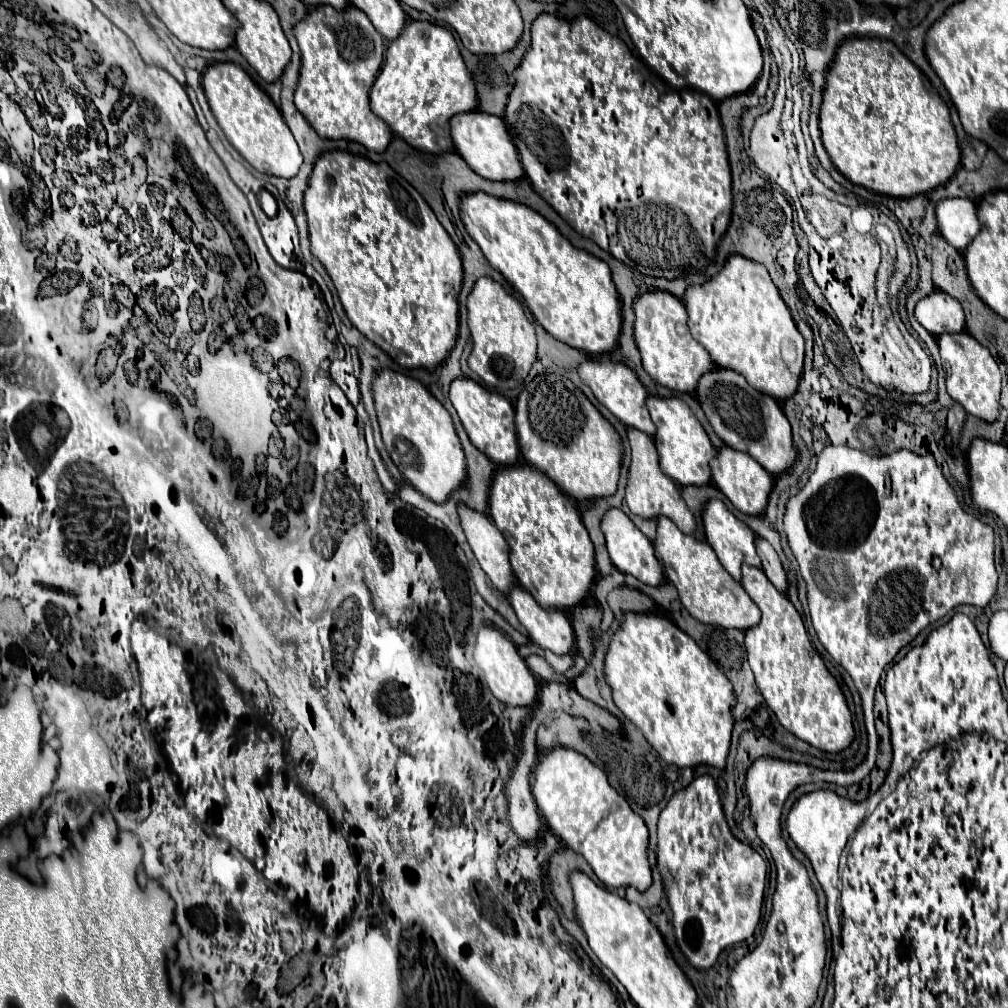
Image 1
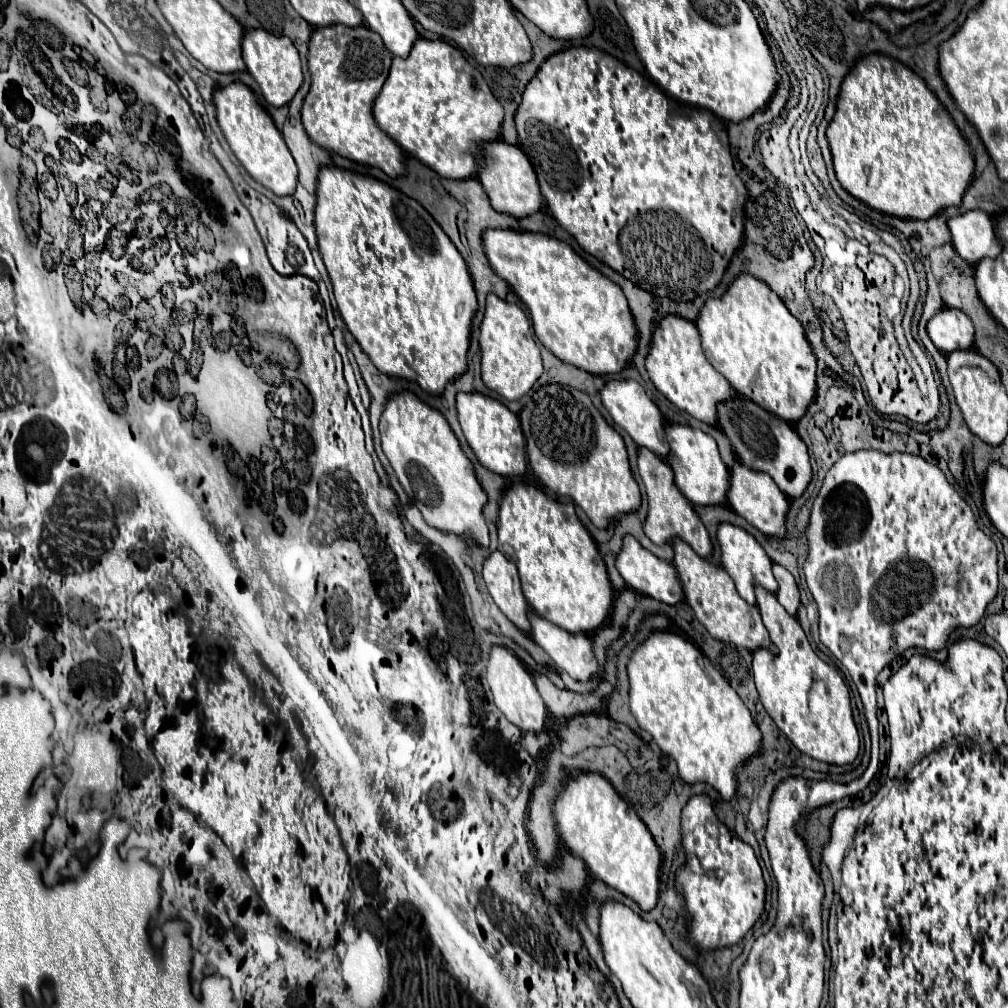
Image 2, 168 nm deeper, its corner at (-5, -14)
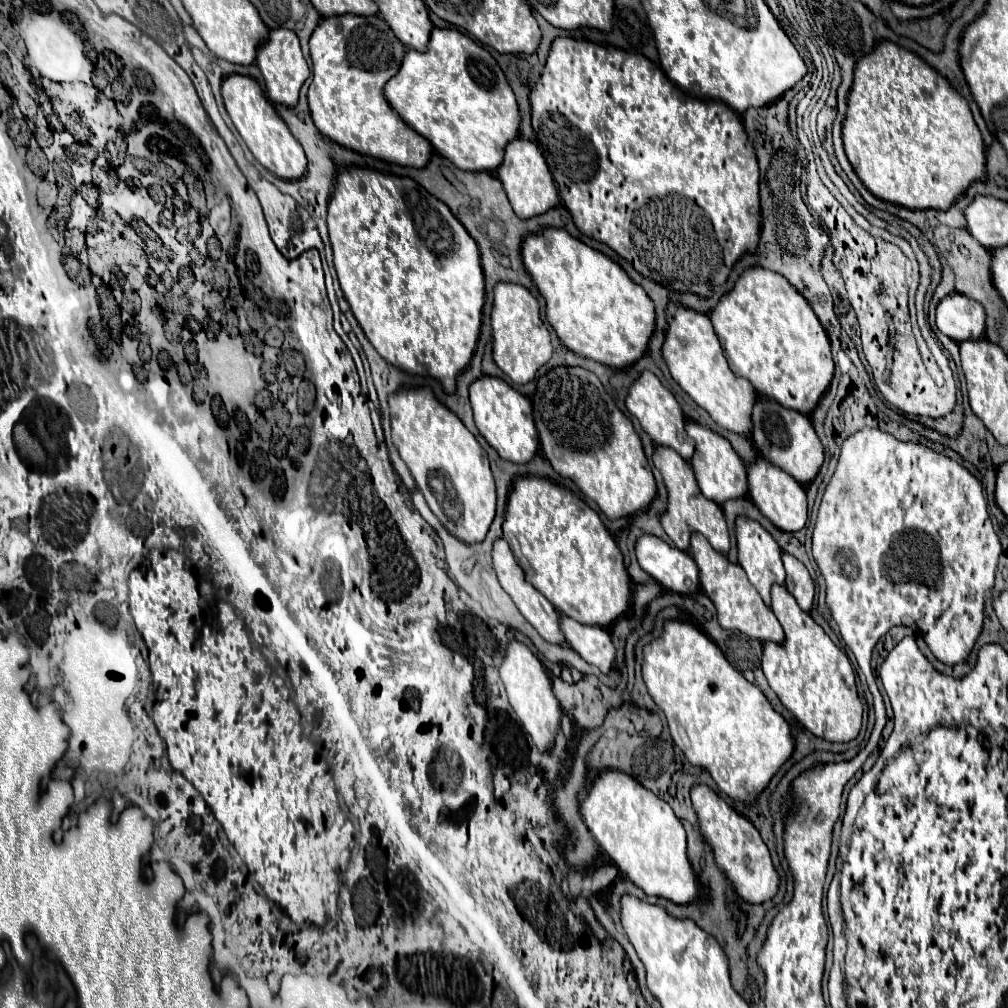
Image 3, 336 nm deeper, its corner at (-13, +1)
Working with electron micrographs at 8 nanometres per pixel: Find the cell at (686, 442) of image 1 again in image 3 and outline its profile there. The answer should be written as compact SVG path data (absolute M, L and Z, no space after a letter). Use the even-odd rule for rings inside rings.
M692 420L686 422L686 432L696 444L696 452L690 460L690 466L696 474L696 480L698 480L698 486L700 486L702 494L708 500L714 500L716 504L732 500L734 496L744 496L746 488L748 488L748 484L746 484L746 466L740 460L740 456L734 452L734 448L730 446L730 442L726 438L722 438L720 434L716 434L714 430L710 430L708 426L692 422Z

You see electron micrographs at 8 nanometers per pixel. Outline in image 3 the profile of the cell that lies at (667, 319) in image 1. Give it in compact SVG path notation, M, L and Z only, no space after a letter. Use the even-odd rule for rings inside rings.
M670 304L668 308L668 332L662 346L662 358L678 382L678 386L704 408L716 424L736 434L750 434L750 408L754 406L756 392L746 378L738 378L722 352L722 346L714 334L708 314Z

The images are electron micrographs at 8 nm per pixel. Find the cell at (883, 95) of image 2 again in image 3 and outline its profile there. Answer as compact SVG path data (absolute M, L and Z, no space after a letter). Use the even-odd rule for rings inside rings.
M890 40L878 42L854 68L842 140L846 156L862 184L876 198L910 210L946 210L974 180L986 180L984 142L968 102L918 54Z

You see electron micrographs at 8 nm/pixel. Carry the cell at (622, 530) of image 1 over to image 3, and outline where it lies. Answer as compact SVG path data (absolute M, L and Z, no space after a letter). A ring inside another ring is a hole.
M644 534L636 540L634 552L640 568L666 590L682 596L698 590L698 566L688 552L668 546L664 540L650 534Z

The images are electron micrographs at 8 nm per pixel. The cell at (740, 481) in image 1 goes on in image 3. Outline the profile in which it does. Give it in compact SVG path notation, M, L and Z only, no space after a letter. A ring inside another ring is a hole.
M756 458L748 466L748 496L776 528L782 528L784 532L798 532L806 526L808 504L804 488L790 474L782 472L782 468L770 464L764 458Z

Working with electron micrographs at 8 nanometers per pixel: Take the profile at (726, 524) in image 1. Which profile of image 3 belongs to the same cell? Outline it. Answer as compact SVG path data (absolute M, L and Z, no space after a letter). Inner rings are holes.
M740 516L736 520L736 548L738 548L738 562L744 568L744 572L748 574L748 580L758 590L762 600L770 606L772 584L784 584L784 578L786 578L786 572L784 572L784 566L780 560L780 556L782 556L780 546L774 542L774 538L756 520Z

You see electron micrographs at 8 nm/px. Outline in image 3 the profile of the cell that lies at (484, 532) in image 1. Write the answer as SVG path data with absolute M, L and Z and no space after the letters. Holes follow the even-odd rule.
M500 538L500 540L494 542L492 558L494 558L494 570L496 570L496 574L498 574L498 580L500 580L502 588L504 588L504 590L508 592L508 596L514 600L514 604L518 606L518 610L522 612L522 616L524 616L524 618L538 630L538 634L540 634L542 638L546 638L548 642L566 644L566 640L562 640L562 632L560 632L560 628L558 628L560 612L558 612L532 584L526 582L524 572L522 572L522 568L518 566L518 562L516 562L516 558L514 558L514 554L512 554L512 550L510 550L510 546L508 546L508 542L506 542L504 538Z

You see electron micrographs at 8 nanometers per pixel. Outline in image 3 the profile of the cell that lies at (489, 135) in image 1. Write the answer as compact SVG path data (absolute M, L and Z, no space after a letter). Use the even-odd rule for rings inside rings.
M514 138L508 146L506 146L506 156L504 162L500 164L500 168L496 170L500 182L504 184L504 190L508 194L508 200L514 208L514 212L522 218L530 218L530 216L538 216L544 214L546 210L558 206L560 196L556 190L556 184L552 180L552 174L548 170L548 164L540 152L540 148L524 138Z

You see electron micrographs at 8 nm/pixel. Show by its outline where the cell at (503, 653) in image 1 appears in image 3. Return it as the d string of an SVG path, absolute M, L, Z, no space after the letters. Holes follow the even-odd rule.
M512 640L506 648L506 656L500 664L500 678L504 682L510 706L514 708L518 720L534 738L534 744L540 750L548 750L554 742L556 730L560 728L560 704L552 694L550 676L546 674L542 662L530 652L530 648L518 640Z

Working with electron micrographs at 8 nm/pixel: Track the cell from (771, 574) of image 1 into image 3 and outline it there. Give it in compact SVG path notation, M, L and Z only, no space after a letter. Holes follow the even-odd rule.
M782 554L782 562L786 568L786 588L796 598L798 606L802 610L810 610L814 602L814 582L806 570L806 566L796 560L792 554Z

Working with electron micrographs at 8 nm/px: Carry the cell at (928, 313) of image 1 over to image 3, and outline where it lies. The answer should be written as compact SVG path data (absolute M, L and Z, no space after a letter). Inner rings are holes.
M952 292L936 308L936 326L956 342L980 338L984 334L984 308L980 302Z

